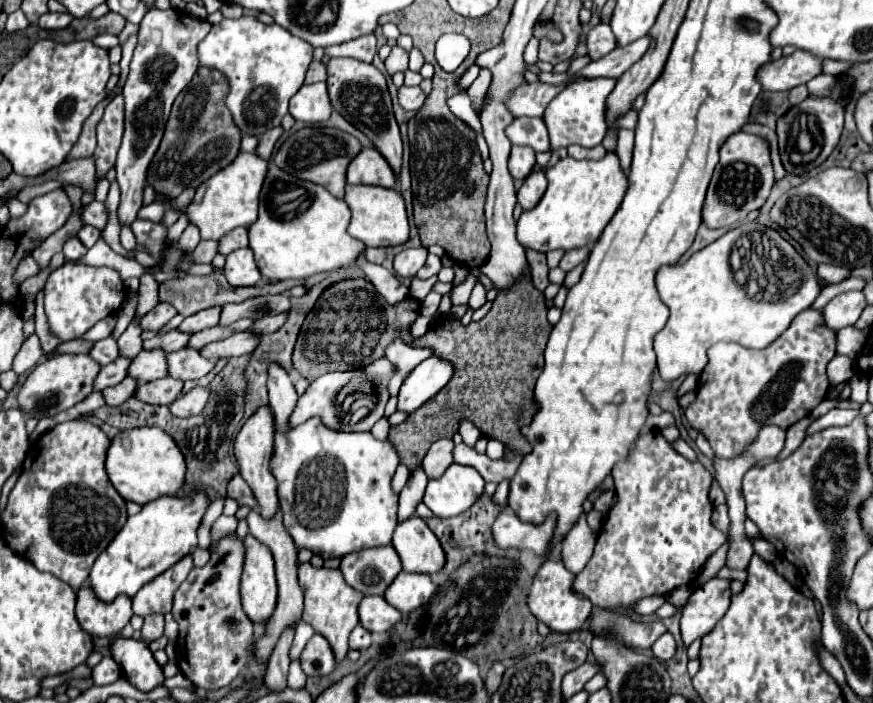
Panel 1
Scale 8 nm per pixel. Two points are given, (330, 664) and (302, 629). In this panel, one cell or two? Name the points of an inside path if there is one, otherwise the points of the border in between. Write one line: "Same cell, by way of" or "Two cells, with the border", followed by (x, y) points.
Two cells, with the border (299, 659), (302, 650), (304, 650), (306, 644), (310, 641), (310, 638), (312, 638), (312, 636), (314, 636), (315, 633)

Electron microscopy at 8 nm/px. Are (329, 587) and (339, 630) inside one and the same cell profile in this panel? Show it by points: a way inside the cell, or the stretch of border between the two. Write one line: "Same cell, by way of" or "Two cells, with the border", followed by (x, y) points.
Same cell, by way of (330, 603), (336, 611)

